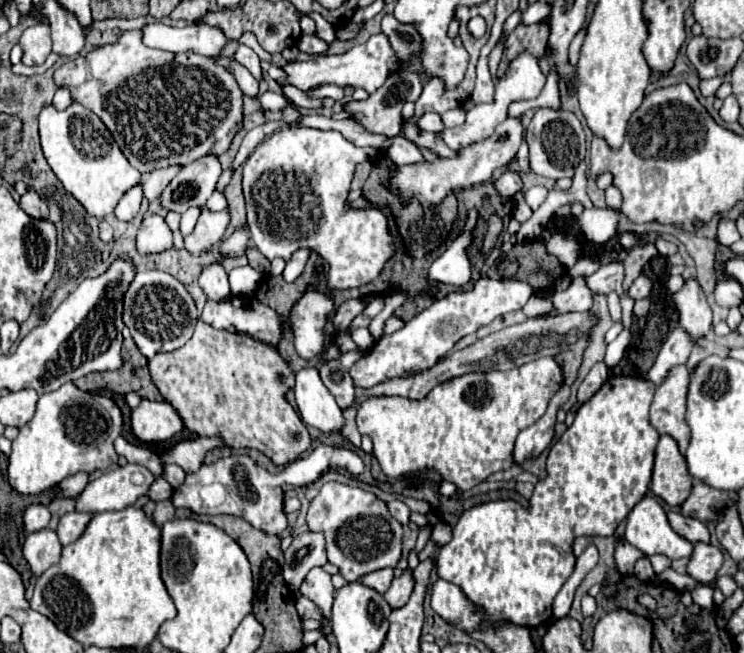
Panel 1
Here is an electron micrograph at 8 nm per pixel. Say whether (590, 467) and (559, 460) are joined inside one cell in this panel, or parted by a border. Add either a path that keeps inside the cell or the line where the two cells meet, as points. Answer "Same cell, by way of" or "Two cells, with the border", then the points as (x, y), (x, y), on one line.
Same cell, by way of (577, 462)

